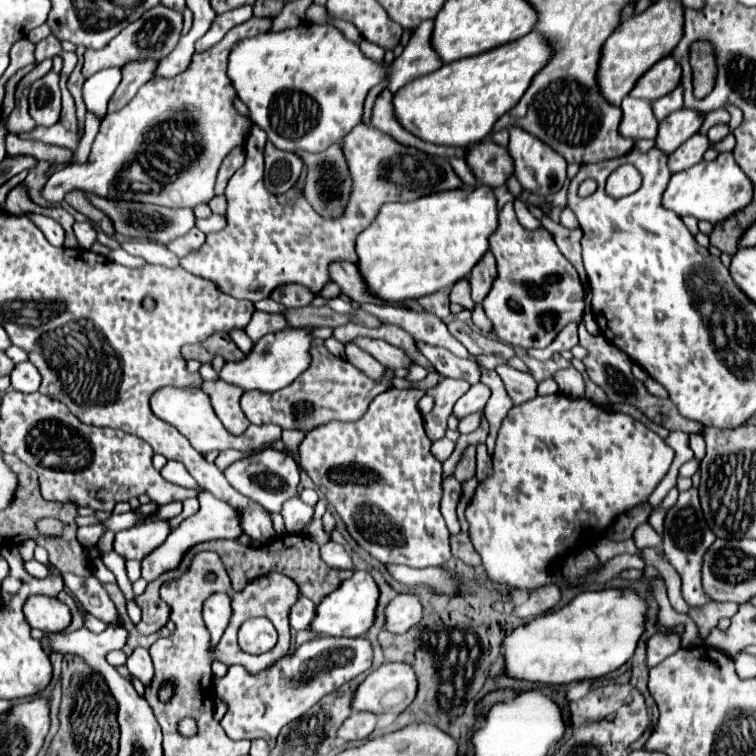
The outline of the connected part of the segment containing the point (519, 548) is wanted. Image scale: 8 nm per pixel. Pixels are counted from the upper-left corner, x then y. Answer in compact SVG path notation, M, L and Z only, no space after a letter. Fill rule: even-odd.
M556 392L512 406L498 432L496 450L492 454L494 470L490 478L478 484L466 508L466 520L470 524L468 534L482 558L482 570L492 582L506 584L514 590L526 590L528 594L552 586L556 582L556 572L550 568L556 560L574 548L578 550L578 546L590 546L590 532L594 544L620 514L644 504L666 476L672 458L672 448L642 422L628 414L594 406L586 398L572 400Z

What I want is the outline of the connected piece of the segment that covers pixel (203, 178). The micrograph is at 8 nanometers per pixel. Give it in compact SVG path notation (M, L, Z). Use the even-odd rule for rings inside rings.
M250 18L248 22L234 26L216 46L212 46L206 52L194 54L192 64L188 70L184 70L176 78L156 78L146 82L138 94L124 106L122 110L108 114L98 130L98 136L92 144L92 152L88 156L88 162L82 166L66 166L64 170L56 172L48 178L48 182L42 188L42 198L50 204L62 204L64 196L68 192L80 190L90 192L100 198L112 198L112 200L134 200L134 202L148 202L158 204L166 208L196 208L198 204L208 204L214 198L214 182L218 168L222 160L228 156L228 152L234 146L244 144L250 122L248 118L240 116L232 104L236 98L236 90L226 74L228 66L228 54L232 52L232 46L240 38L252 38L256 34L262 34L270 28L272 20L266 18ZM178 116L186 120L188 130L194 138L194 156L182 164L182 168L176 172L176 178L162 186L160 192L120 192L118 180L120 172L136 160L140 154L140 146L144 144L148 132L164 122L178 122Z

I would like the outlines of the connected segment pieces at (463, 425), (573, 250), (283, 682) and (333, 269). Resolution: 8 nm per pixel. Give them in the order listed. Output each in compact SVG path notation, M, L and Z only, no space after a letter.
M480 412L476 414L468 414L468 418L460 418L460 424L458 424L458 432L460 434L470 434L478 428L480 424Z
M542 216L540 218L540 224L542 228L546 228L552 236L554 236L554 242L556 246L560 248L560 252L566 256L566 260L578 270L580 274L580 280L586 282L586 272L584 272L584 266L582 266L582 256L580 256L580 240L582 240L582 230L576 228L576 230L570 230L570 228L564 228L562 224L550 220L548 216Z
M318 636L314 640L304 642L302 646L298 646L294 656L284 656L272 668L260 674L250 674L244 666L230 666L226 676L214 680L216 696L228 704L228 712L220 720L220 726L232 740L244 740L244 738L272 740L278 736L282 726L304 716L320 698L330 694L332 690L338 690L338 686L366 672L370 666L372 666L372 644L368 638L334 638L334 636Z
M334 262L330 266L330 276L342 288L342 292L348 298L356 300L356 302L388 304L388 302L380 302L380 298L376 298L374 294L368 294L368 290L364 290L364 282L360 282L360 270L356 270L356 264L350 264L350 262Z

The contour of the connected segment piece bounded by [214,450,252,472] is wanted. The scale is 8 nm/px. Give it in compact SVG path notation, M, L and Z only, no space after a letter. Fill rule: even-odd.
M224 450L224 452L220 452L220 456L216 458L214 464L224 472L232 462L236 462L240 458L246 458L246 456L252 456L252 454L240 454L238 450Z

